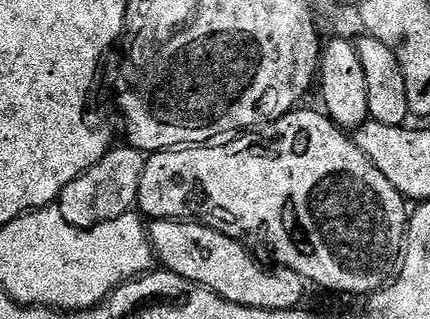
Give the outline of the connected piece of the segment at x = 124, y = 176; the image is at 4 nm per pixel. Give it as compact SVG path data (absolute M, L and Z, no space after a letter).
M128 144L110 148L105 155L87 172L83 172L67 188L63 188L59 199L59 209L63 212L63 220L75 228L90 230L99 224L107 224L107 220L119 220L119 216L130 213L137 205L139 180L143 176L146 155Z

